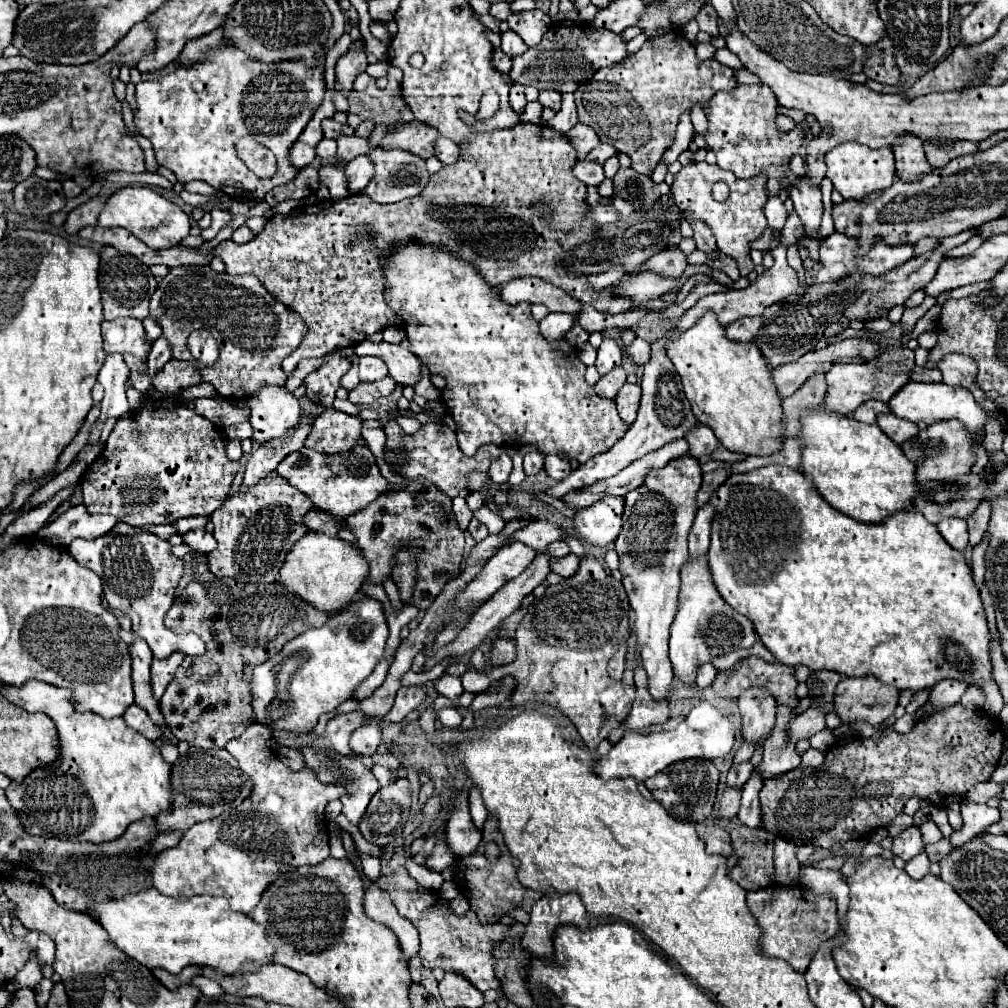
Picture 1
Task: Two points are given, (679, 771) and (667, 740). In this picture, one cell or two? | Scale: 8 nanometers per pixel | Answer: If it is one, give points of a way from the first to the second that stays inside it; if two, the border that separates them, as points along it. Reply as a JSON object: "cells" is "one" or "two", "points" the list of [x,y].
{"cells":"two","points":[[644,783],[647,779],[657,776],[662,770],[670,767],[670,764],[680,760],[706,759],[713,761]]}

